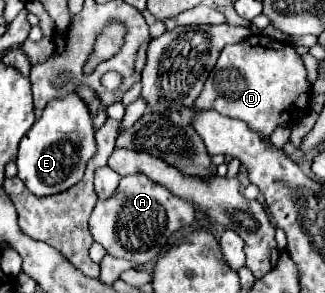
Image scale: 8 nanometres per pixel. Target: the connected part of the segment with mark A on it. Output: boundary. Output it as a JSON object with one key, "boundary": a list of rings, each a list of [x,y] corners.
{"boundary":[[[131,175],[121,179],[113,197],[97,201],[89,219],[89,231],[109,255],[133,261],[135,265],[145,265],[163,251],[171,233],[193,223],[193,213],[191,201],[169,193],[169,189],[145,175]]]}

